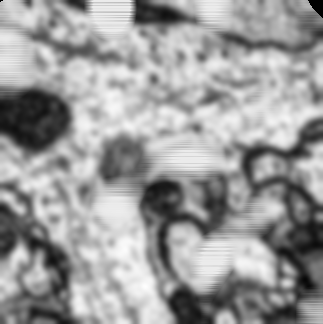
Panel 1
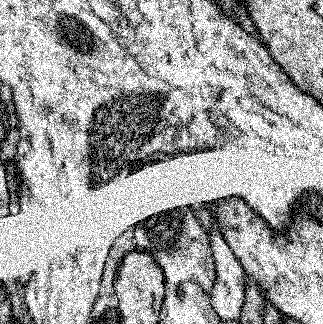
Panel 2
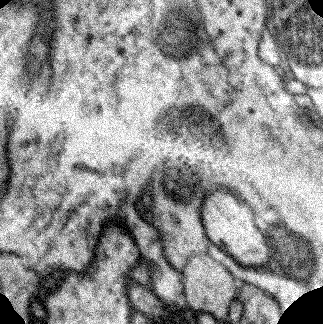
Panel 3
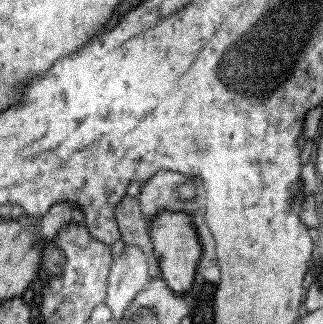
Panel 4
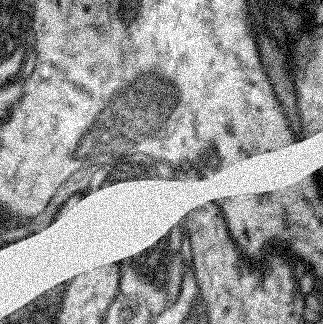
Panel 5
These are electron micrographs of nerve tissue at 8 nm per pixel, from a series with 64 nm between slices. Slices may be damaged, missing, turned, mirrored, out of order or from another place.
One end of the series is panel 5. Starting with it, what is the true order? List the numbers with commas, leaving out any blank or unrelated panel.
5, 2, 3, 1, 4

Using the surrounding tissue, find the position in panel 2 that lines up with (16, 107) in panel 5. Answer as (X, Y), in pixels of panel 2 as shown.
(25, 175)

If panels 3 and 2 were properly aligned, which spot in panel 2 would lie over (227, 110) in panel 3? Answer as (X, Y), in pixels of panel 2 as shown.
(77, 127)

